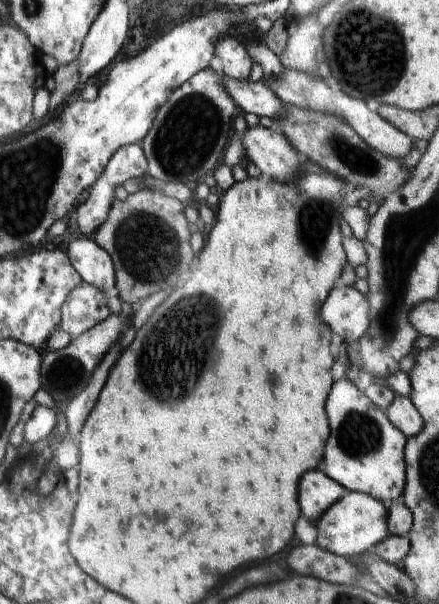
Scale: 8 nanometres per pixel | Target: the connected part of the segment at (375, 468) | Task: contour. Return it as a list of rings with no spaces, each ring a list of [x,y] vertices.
[[[346,377],[338,380],[328,396],[326,414],[330,420],[330,438],[324,448],[324,473],[331,480],[338,482],[348,491],[357,491],[378,500],[384,507],[390,508],[401,500],[405,492],[404,452],[408,438],[391,424],[390,420],[366,394],[363,394]]]

